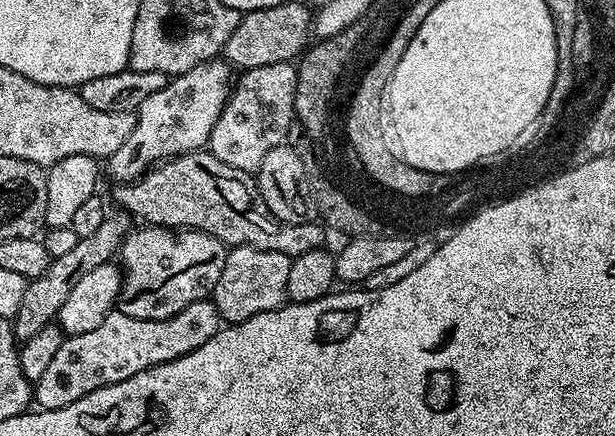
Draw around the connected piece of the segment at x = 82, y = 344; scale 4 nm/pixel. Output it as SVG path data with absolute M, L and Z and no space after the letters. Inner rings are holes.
M212 298L200 299L187 309L175 313L175 317L166 319L140 319L139 317L127 317L127 313L119 310L110 311L107 317L96 329L87 333L79 333L66 337L63 345L59 345L59 353L51 357L51 365L47 365L43 377L35 380L35 403L42 411L51 409L63 409L79 397L87 397L87 393L95 393L95 389L103 389L107 385L115 385L119 381L127 381L127 377L135 377L135 373L143 373L155 365L163 365L167 361L175 361L195 349L199 345L207 345L215 333L219 333L223 326L223 320L219 309L215 309Z

